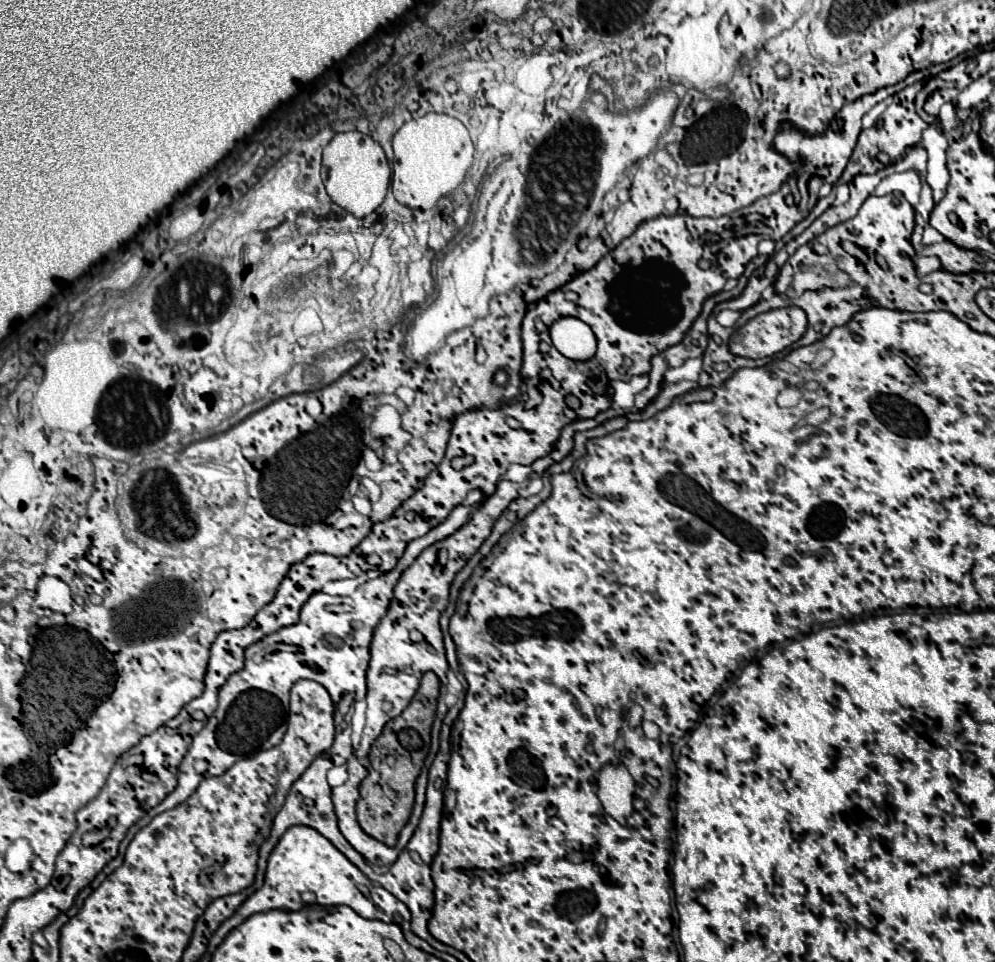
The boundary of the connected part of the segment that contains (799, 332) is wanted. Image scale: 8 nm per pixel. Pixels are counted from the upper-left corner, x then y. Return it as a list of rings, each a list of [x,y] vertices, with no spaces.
[[[787,306],[787,308],[777,308],[777,310],[769,310],[763,312],[755,318],[751,318],[747,324],[743,324],[733,336],[731,336],[731,344],[729,344],[729,352],[735,356],[743,356],[743,358],[767,358],[773,356],[781,350],[785,350],[787,346],[795,344],[807,330],[807,316],[801,308],[797,306]]]

